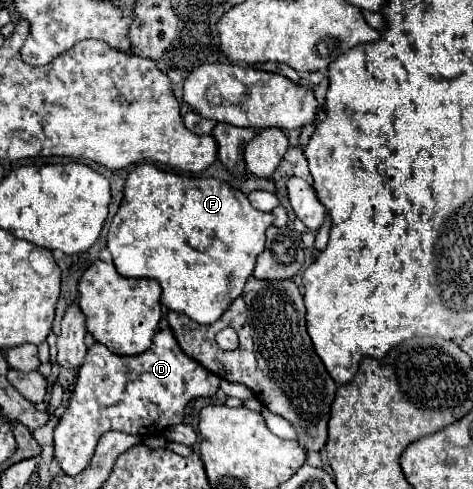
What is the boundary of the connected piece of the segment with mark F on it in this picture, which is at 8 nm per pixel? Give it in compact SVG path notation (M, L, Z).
M141 164L127 176L121 206L109 226L107 248L113 254L113 264L121 276L155 278L163 288L163 306L187 314L199 324L213 324L253 276L255 260L265 248L265 230L273 220L273 214L253 208L239 188L229 186L223 180L173 174L159 170L153 164Z

